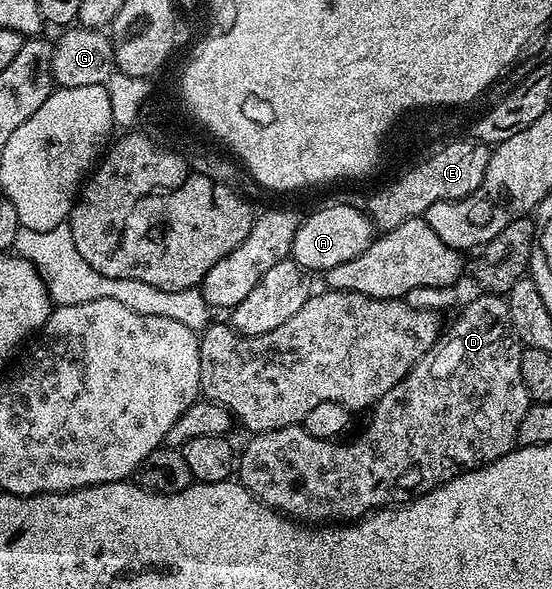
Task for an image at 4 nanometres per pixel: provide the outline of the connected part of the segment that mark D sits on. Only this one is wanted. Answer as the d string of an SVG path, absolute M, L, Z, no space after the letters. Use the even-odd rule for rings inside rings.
M480 294L484 296L480 296L477 300L472 300L468 305L465 306L464 309L461 307L459 309L460 317L457 318L456 321L453 322L452 325L445 327L443 331L440 333L440 337L436 339L436 344L430 349L426 354L422 354L422 358L419 360L415 366L413 366L410 371L406 374L406 378L402 378L402 382L398 382L398 386L394 386L391 390L383 396L374 406L374 411L371 413L372 421L368 424L368 429L365 430L364 433L361 434L360 437L357 438L353 444L340 444L344 442L337 442L336 440L323 440L322 438L314 438L314 434L310 434L307 432L299 424L291 424L290 426L286 426L285 428L279 428L278 430L270 430L269 432L258 432L255 433L251 437L252 441L249 442L248 445L245 446L244 452L239 453L238 456L238 479L241 484L243 484L246 490L250 490L250 494L254 494L260 499L263 504L266 505L267 508L272 508L275 512L283 512L285 516L297 521L303 522L309 526L324 526L329 522L351 522L353 520L359 520L361 516L367 516L370 512L375 512L378 508L390 508L393 506L399 506L401 504L407 504L409 500L414 500L416 497L421 496L422 494L426 494L430 490L434 490L439 484L445 484L447 480L453 480L458 474L462 474L463 472L469 472L470 470L474 470L475 468L480 468L484 464L489 464L490 462L494 462L498 458L502 458L506 455L507 452L511 452L513 448L517 447L516 443L516 435L518 434L518 430L522 426L522 418L526 418L526 410L530 406L530 401L528 399L528 391L526 390L526 382L522 382L522 362L520 361L520 354L522 351L522 345L519 338L516 337L516 331L514 330L514 326L510 322L510 310L508 309L507 299L503 295L500 294Z

